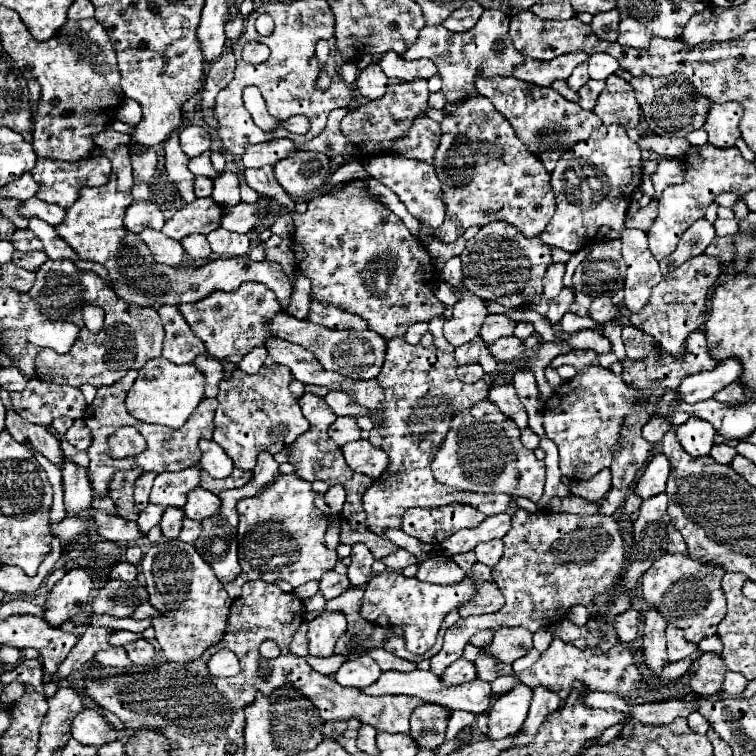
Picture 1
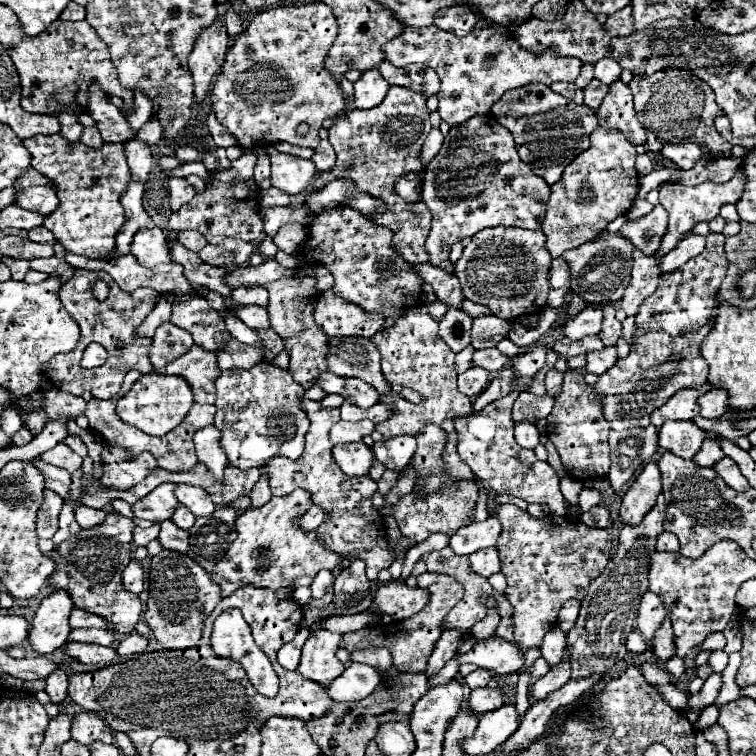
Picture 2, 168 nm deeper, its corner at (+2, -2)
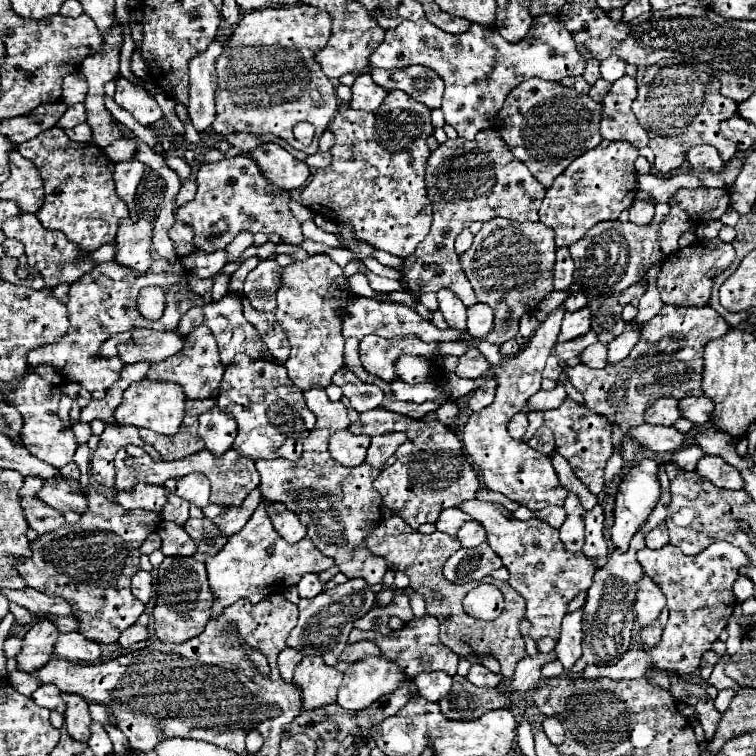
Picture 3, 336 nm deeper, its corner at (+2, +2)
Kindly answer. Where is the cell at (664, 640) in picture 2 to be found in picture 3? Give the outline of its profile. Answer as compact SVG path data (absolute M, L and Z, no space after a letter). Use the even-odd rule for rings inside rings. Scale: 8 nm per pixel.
M667 609L661 611L661 615L657 617L657 623L651 623L649 627L643 627L639 631L639 635L641 635L641 639L645 641L647 647L655 647L661 641L661 631L663 631L665 623L667 623Z

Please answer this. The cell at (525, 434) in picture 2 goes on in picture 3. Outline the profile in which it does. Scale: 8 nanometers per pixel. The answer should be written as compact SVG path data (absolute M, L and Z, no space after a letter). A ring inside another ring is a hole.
M521 411L521 413L513 415L513 419L507 423L507 429L513 439L523 439L523 435L527 431L527 413Z

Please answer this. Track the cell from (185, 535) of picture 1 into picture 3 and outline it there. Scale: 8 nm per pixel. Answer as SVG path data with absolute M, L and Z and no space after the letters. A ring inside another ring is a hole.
M173 493L167 495L167 503L161 509L161 515L165 521L173 521L177 525L185 525L187 517L189 517L189 503Z

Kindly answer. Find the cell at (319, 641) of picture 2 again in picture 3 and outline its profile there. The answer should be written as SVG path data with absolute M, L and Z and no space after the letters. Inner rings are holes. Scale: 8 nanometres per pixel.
M305 657L293 677L293 685L301 689L301 703L305 711L313 711L337 701L337 689L343 673L325 665L321 657Z

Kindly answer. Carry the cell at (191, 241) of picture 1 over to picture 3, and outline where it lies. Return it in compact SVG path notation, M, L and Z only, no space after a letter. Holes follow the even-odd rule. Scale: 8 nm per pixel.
M175 221L173 227L169 229L169 237L173 241L185 241L185 243L189 243L189 241L193 241L193 229L187 223Z

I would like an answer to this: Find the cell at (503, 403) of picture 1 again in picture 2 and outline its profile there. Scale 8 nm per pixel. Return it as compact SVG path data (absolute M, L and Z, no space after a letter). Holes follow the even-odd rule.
M523 391L515 399L511 415L513 415L515 423L521 423L521 421L535 423L539 419L545 419L551 413L551 409L553 409L553 397L549 397L549 395L547 397L539 397L539 395Z

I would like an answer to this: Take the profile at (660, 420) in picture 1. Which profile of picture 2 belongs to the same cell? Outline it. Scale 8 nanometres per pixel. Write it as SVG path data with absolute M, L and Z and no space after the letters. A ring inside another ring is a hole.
M703 383L697 389L681 389L677 391L677 395L673 395L663 407L659 407L651 417L657 423L657 427L665 421L665 419L693 419L695 415L699 415L699 407L697 407L697 399L705 393L711 391L713 385L711 383Z

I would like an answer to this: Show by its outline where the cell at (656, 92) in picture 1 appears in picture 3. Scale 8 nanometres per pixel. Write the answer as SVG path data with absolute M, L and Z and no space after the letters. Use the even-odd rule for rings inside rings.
M663 59L655 65L639 67L637 87L639 95L633 101L633 113L649 133L649 147L655 153L655 169L659 173L671 173L681 167L689 147L695 145L713 145L725 161L735 157L737 145L721 135L719 125L737 113L737 103L719 93L721 85L713 75L683 59Z

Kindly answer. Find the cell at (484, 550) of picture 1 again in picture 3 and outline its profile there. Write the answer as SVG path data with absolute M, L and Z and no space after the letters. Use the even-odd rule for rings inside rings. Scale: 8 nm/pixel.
M481 543L475 549L463 547L455 551L443 565L443 577L451 583L463 585L463 583L481 581L499 567L503 567L499 555L493 553L487 543Z

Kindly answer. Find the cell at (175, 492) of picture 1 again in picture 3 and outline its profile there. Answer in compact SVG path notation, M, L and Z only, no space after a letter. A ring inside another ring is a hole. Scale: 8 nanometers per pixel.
M139 483L133 491L115 491L115 501L125 509L147 509L159 513L167 501L167 489L163 485Z

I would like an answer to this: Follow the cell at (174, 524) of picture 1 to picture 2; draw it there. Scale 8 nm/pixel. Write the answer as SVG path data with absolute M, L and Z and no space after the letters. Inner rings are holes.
M163 521L161 523L161 533L159 533L159 543L165 549L173 549L173 551L179 551L179 553L187 553L189 533L183 531L183 529L179 529L171 521Z

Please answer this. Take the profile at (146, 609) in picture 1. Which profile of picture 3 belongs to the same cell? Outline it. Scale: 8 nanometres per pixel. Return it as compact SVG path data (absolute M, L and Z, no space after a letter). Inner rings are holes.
M87 443L79 445L73 457L81 471L81 487L89 487L87 511L77 523L67 523L31 541L31 557L17 559L17 573L25 579L27 587L45 595L63 597L79 621L79 633L89 641L107 645L115 643L121 631L135 625L145 611L145 605L131 593L131 577L139 571L139 547L159 527L161 515L145 509L125 511L99 493L89 479L89 457L91 449Z

